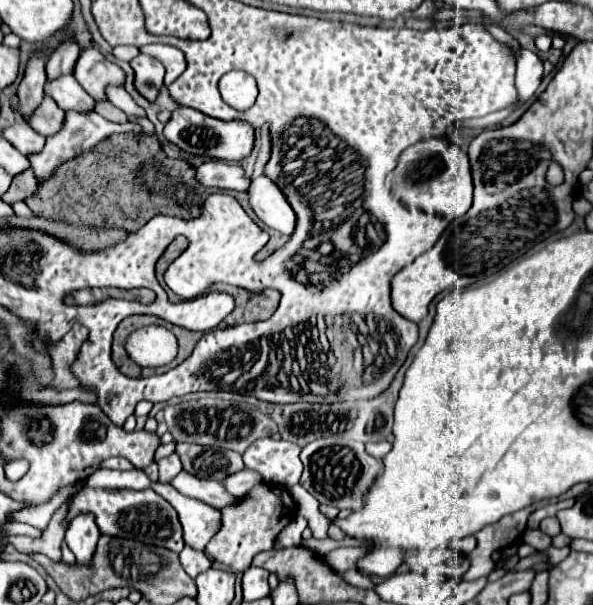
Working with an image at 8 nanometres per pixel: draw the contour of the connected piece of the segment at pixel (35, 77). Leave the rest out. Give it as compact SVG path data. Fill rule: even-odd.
M34 54L26 66L26 76L18 88L18 96L22 104L18 114L22 116L24 122L28 116L32 116L32 112L36 112L36 108L40 106L40 100L44 98L44 84L46 84L44 64L46 64L44 54Z

